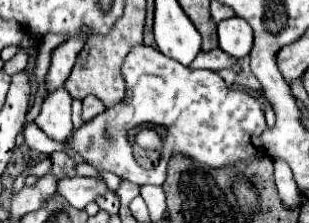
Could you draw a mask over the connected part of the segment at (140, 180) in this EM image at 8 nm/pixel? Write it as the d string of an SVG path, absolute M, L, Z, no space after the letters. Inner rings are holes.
M143 44L127 54L121 72L127 82L125 98L73 132L73 148L93 168L109 170L139 186L153 184L153 168L145 170L135 162L131 140L125 136L135 126L165 126L171 132L171 154L181 152L211 168L231 166L251 156L263 156L259 134L265 130L265 116L257 102L259 98L243 90L227 88L217 72L185 68L157 48Z

